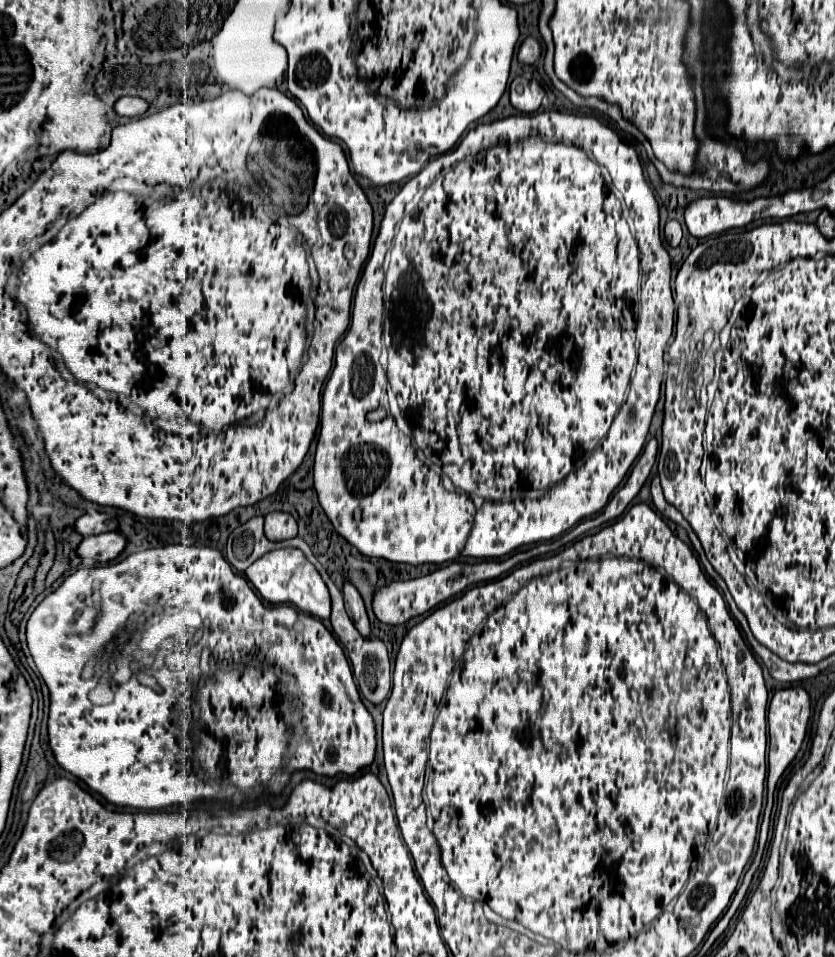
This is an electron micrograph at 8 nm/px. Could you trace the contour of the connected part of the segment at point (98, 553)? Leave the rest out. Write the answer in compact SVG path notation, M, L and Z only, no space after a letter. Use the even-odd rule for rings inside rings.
M105 532L97 536L83 538L77 548L79 558L91 558L99 564L107 564L109 560L117 558L125 548L125 538L119 532Z

